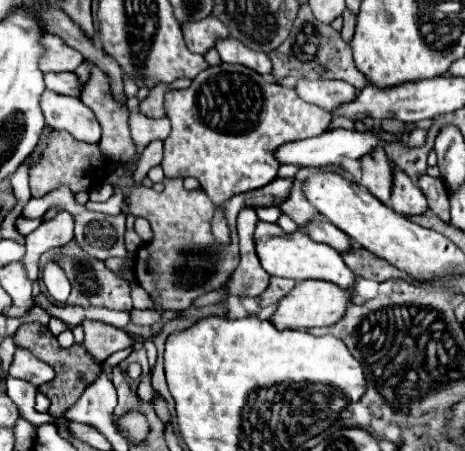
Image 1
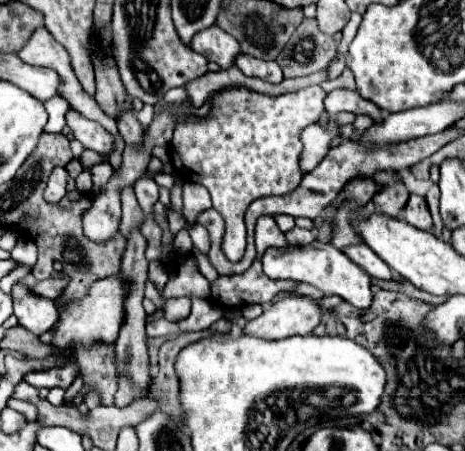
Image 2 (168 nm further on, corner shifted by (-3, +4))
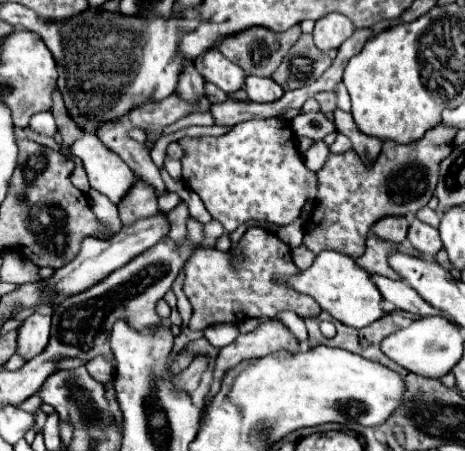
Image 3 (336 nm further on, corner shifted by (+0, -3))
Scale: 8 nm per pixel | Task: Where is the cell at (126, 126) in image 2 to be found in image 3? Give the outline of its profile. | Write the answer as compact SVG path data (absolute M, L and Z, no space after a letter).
M136 176L136 184L128 190L128 194L118 204L122 228L134 224L136 220L144 220L150 216L156 216L158 204L156 204L156 188L146 184L142 178Z

